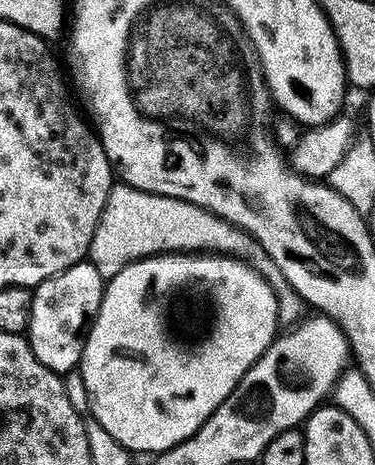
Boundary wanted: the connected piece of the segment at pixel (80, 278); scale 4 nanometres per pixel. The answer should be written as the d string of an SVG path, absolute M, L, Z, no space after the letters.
M86 259L56 273L54 277L48 277L33 289L31 319L27 330L29 346L44 365L51 367L51 371L64 375L80 366L85 338L89 326L97 317L105 287L106 282L93 266L92 260Z

